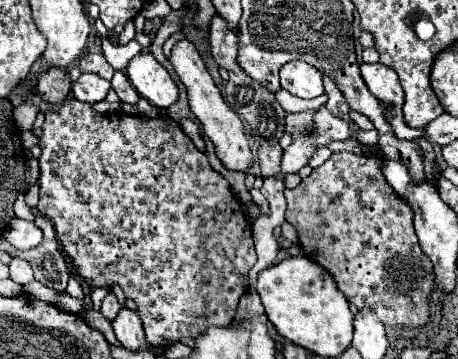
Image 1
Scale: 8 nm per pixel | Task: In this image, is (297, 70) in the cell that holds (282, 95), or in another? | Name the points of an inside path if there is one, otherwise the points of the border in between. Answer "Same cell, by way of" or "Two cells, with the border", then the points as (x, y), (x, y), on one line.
Two cells, with the border (281, 89), (287, 90), (287, 92), (290, 92), (293, 96), (298, 96), (299, 98), (304, 99), (316, 98), (318, 96), (323, 95), (324, 92)

